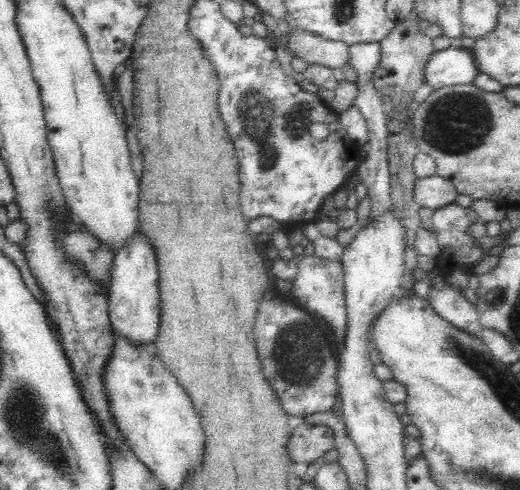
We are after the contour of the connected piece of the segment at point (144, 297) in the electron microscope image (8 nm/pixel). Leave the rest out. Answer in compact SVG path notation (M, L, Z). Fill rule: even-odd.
M138 233L129 248L119 251L119 254L113 254L113 259L109 263L109 271L106 272L110 323L116 332L116 336L126 341L128 345L134 345L135 347L154 345L157 337L160 335L163 319L161 315L160 293L158 290L157 262L155 262L154 251L151 251L151 248L142 240L145 236Z

